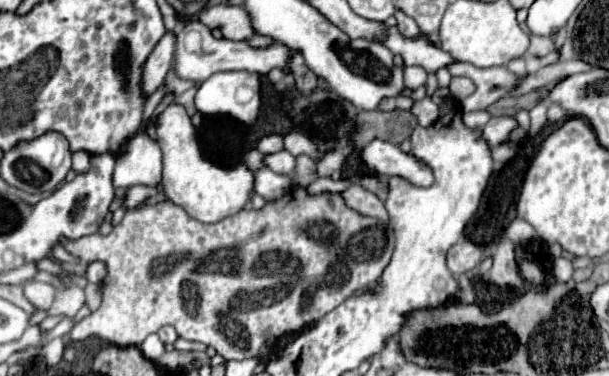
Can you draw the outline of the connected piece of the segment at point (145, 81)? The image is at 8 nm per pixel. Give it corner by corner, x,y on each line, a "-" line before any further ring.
166,33
152,49
150,57
146,59
146,65
142,65
142,93
146,93
146,99
164,83
164,77
172,65
174,49
174,33

